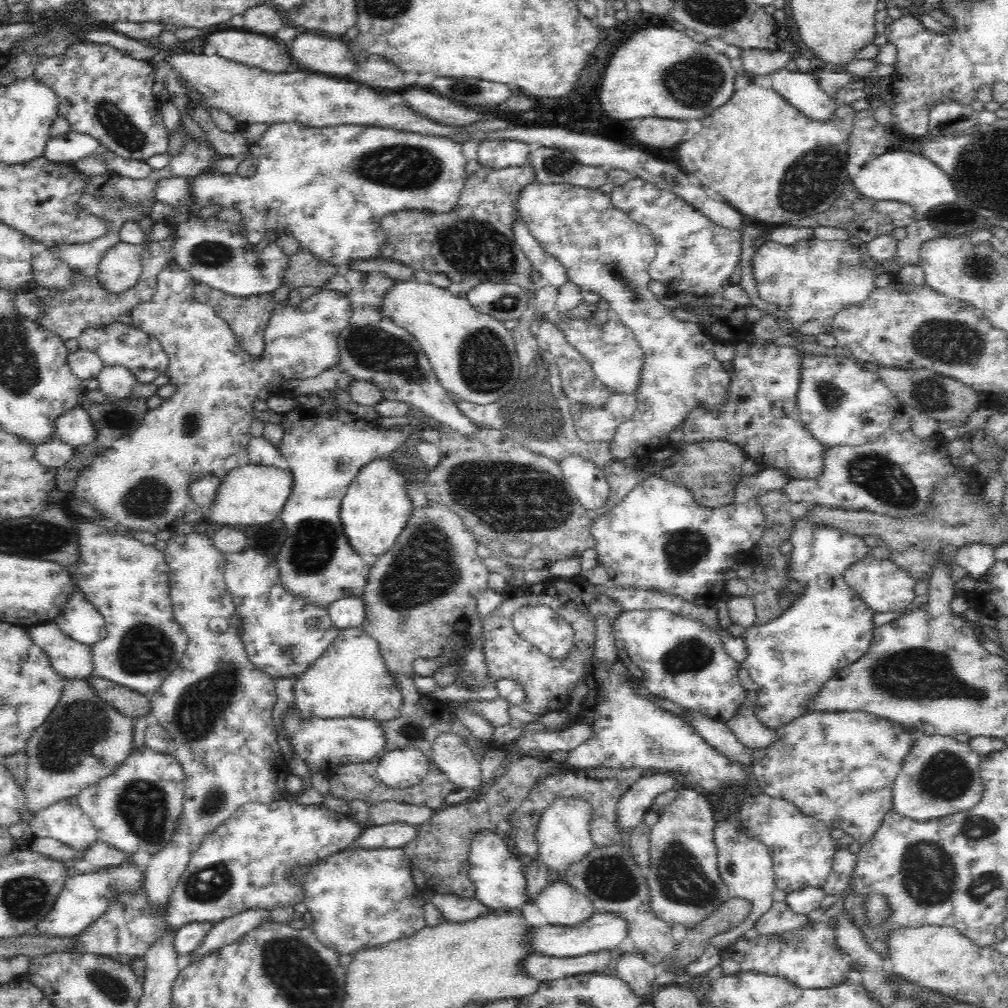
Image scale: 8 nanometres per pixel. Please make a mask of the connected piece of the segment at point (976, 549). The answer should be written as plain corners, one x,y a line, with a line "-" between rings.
984,541
968,543
952,550
953,562
955,566
961,566
968,570
969,576
978,579
996,562
993,555
992,545

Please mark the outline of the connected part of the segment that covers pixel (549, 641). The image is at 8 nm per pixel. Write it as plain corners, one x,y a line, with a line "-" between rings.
548,604
519,608
512,618
512,624
518,635
552,658
567,657
572,648
574,627

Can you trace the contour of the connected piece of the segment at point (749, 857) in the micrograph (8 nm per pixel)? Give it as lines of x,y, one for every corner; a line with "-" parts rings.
726,821
718,822
715,831
715,844
718,849
719,872
730,891
730,898
738,897
752,901
752,912
748,914
746,920
728,932
717,934
709,939
708,945
720,950
730,946
736,938
747,936
758,920
768,912
773,904
772,891
775,889
775,879
769,851
758,840
748,838
737,822
736,824

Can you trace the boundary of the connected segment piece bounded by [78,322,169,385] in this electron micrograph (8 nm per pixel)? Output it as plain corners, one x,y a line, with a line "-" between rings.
118,322
99,330
89,329
78,338
78,345
80,349
94,352
105,366
120,366
128,369
133,374
136,383
140,385
154,383
168,370
169,357
158,343
155,343
155,339
130,324

